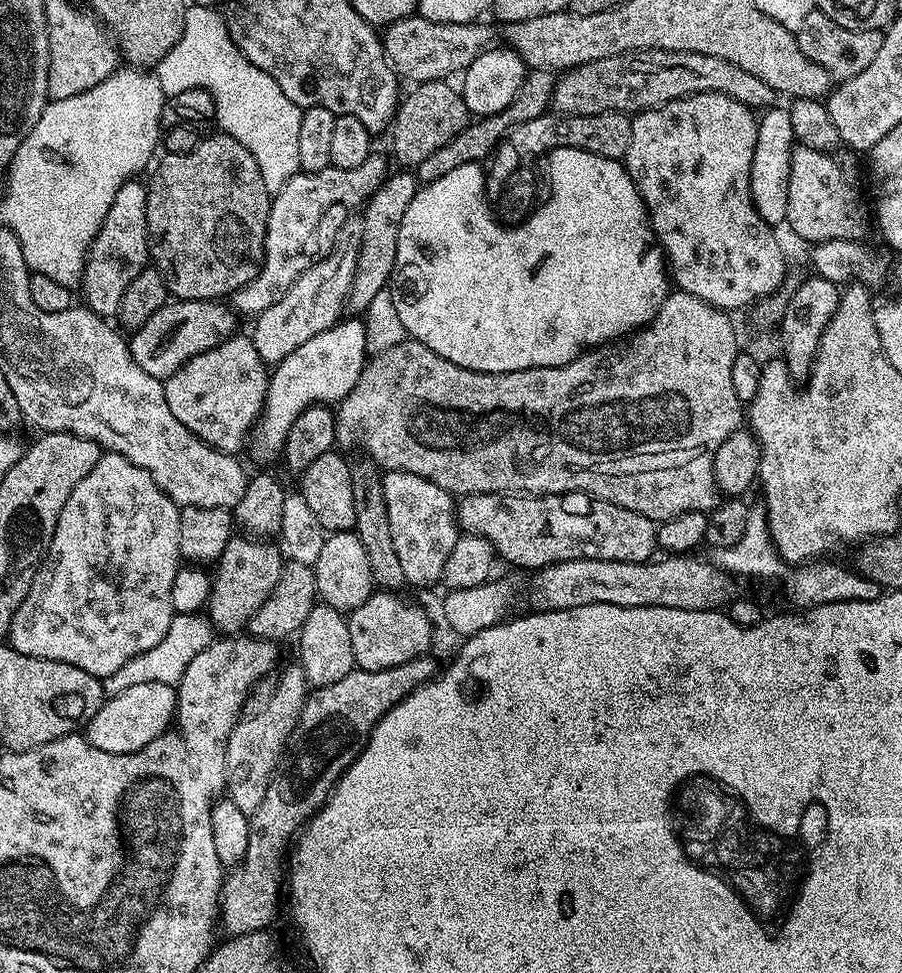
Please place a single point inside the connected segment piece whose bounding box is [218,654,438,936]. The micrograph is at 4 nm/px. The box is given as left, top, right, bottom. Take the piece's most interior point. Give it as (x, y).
(330, 733)

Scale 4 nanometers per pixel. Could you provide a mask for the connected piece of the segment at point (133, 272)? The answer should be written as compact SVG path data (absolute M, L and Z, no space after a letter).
M131 180L124 183L114 196L110 210L88 250L80 292L84 294L85 305L99 316L112 318L119 313L126 288L149 263L146 196L147 187L142 182Z

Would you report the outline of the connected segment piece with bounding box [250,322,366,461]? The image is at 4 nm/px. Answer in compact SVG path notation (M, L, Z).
M340 322L336 323L333 328L322 330L322 334L314 334L310 342L302 342L302 346L294 350L294 354L286 354L286 358L282 358L282 362L271 369L268 378L268 393L264 399L264 410L256 422L256 427L250 433L250 452L252 448L253 458L279 461L284 454L286 434L290 426L294 426L294 418L298 418L298 414L302 414L302 410L306 410L309 404L332 406L346 399L350 390L354 390L354 382L358 382L365 363L366 349L363 343L344 344L344 328L343 323Z

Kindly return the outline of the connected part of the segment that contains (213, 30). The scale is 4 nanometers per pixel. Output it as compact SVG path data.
M196 4L193 8L192 5L185 7L182 38L178 38L178 42L166 54L166 58L162 58L154 66L154 75L158 78L165 97L177 96L182 94L182 90L191 88L201 88L212 95L216 107L215 123L219 131L230 138L238 138L238 142L242 142L242 146L246 146L246 150L254 154L254 162L258 162L258 170L262 170L262 182L266 182L269 194L280 192L282 186L286 186L286 182L290 182L290 178L300 171L298 126L302 109L290 102L286 94L282 94L282 86L278 86L278 82L274 82L270 74L251 64L238 50L238 46L234 46L228 33L228 21L221 13L219 16L214 9L207 8L204 4Z

